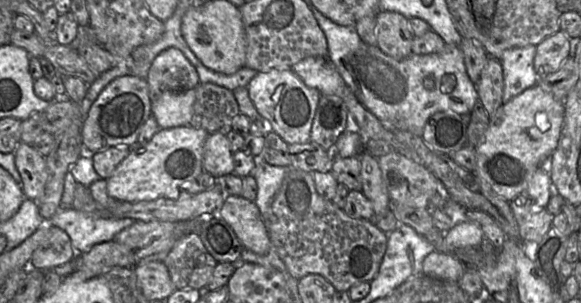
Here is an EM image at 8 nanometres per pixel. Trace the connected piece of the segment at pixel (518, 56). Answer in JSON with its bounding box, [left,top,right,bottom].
[501,45,540,102]

